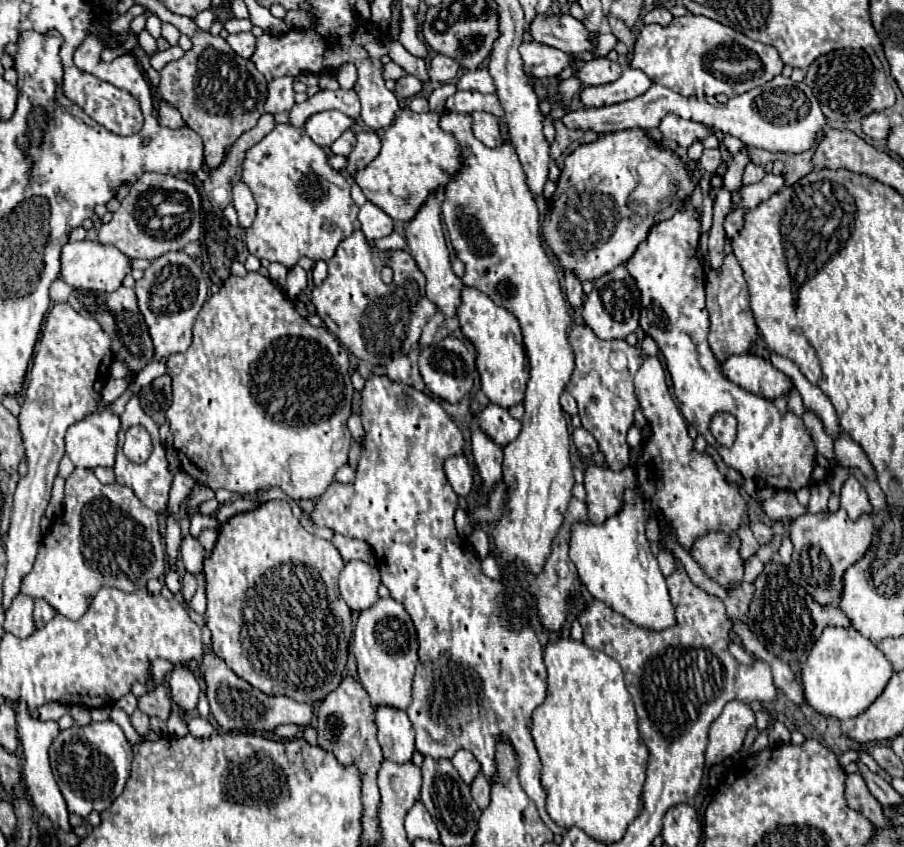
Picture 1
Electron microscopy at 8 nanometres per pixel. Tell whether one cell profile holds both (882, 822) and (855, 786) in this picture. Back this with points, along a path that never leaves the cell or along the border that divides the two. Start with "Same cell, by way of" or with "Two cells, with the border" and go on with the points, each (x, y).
Same cell, by way of (877, 813)

